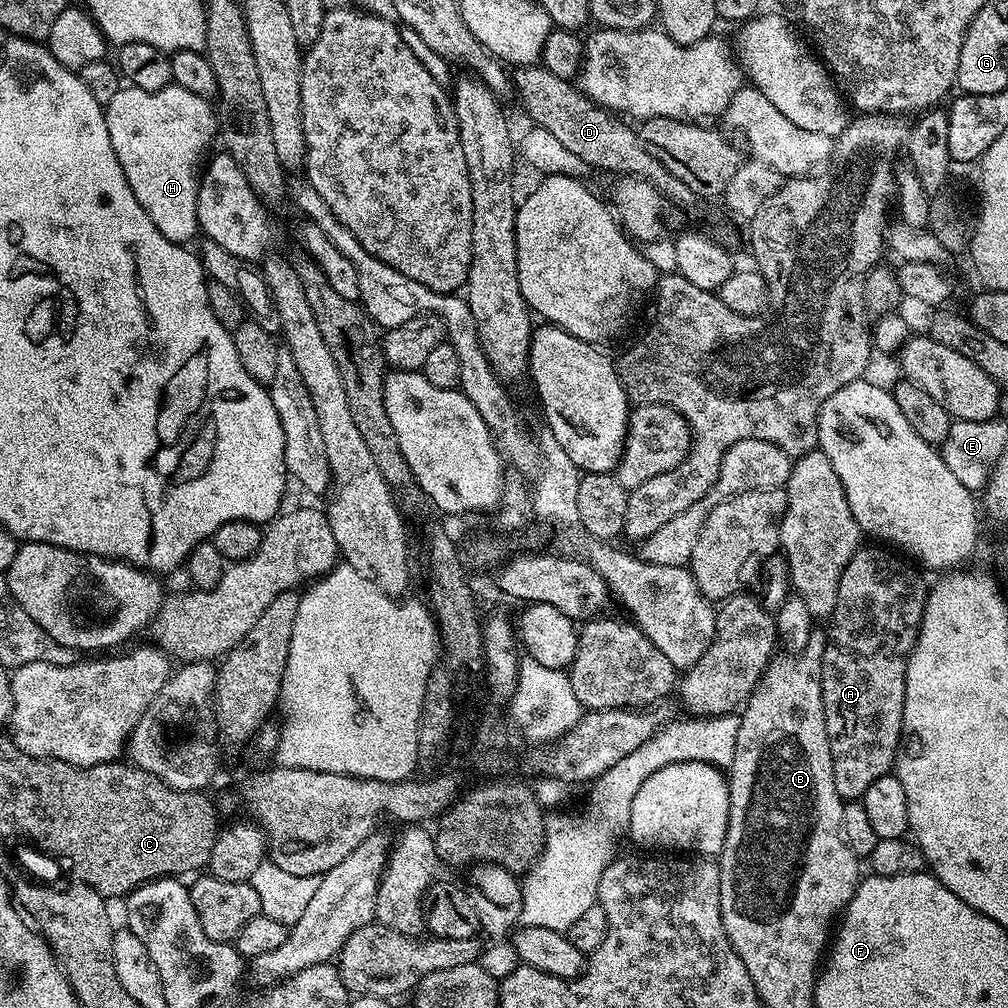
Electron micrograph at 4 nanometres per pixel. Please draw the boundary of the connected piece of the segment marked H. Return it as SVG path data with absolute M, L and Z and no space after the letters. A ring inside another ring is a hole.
M124 86L118 94L114 94L114 98L110 98L104 109L104 117L106 130L110 130L114 154L118 154L118 162L122 162L122 174L126 174L130 190L134 190L134 198L138 198L138 206L146 210L150 222L158 226L158 230L167 240L183 245L192 242L188 240L194 239L200 232L196 209L200 173L209 155L208 147L211 146L212 139L215 136L217 139L218 136L218 116L213 105L198 94L190 94L190 90L182 90L175 86L157 92Z

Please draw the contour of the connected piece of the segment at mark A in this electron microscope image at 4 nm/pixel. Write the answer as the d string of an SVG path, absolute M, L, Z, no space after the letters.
M876 547L880 548L857 548L846 570L842 570L836 605L830 617L832 629L826 632L820 667L824 725L830 738L830 758L834 766L834 790L838 790L840 799L845 802L859 801L878 778L893 771L896 751L900 748L908 656L916 644L928 601L929 585L924 584L923 578L915 572L917 569L907 559L891 556L887 547Z

